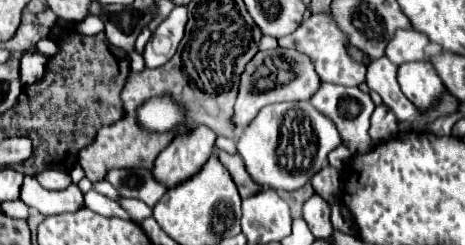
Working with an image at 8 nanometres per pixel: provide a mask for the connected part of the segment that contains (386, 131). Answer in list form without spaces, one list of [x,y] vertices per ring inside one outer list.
[[[382,102],[380,106],[376,106],[372,118],[370,118],[370,130],[368,130],[370,138],[374,144],[386,142],[396,138],[398,134],[398,120],[394,116],[394,112]]]

